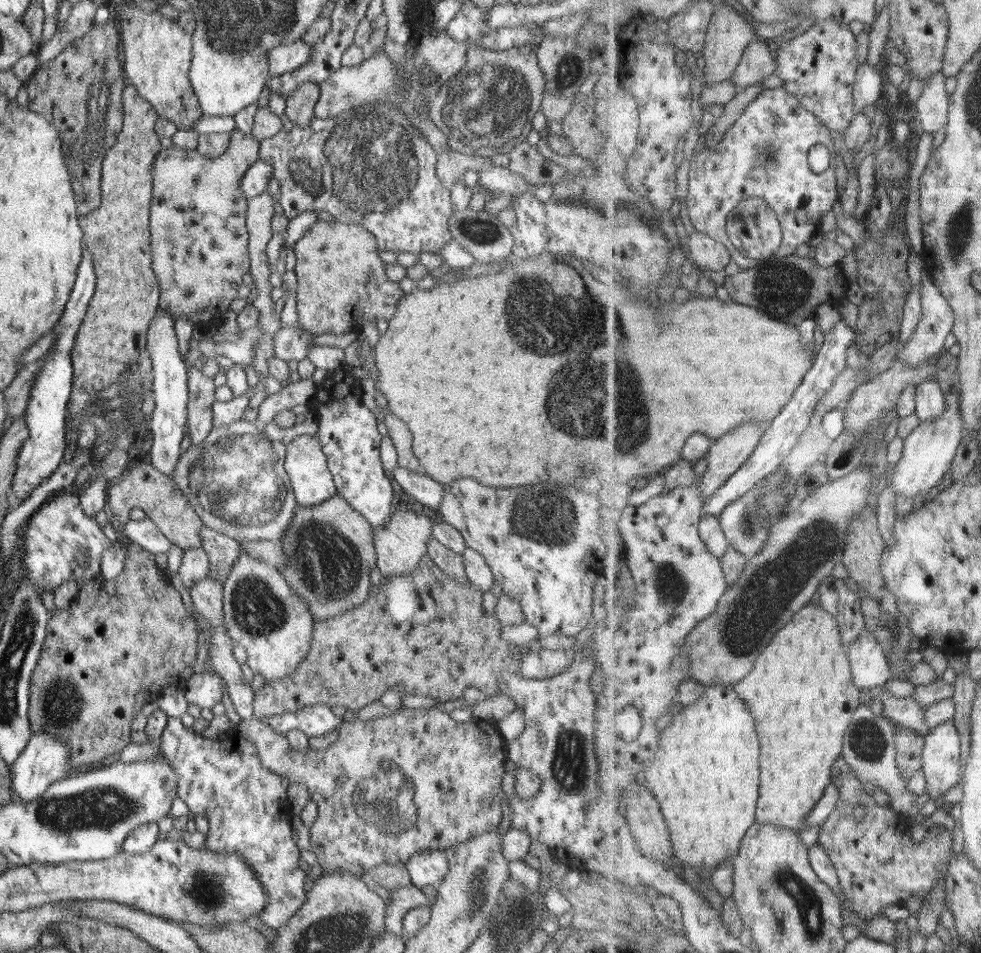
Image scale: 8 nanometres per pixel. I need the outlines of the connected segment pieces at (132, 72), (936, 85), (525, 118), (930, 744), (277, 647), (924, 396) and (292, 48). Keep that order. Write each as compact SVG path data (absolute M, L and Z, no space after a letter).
M139 7L117 9L118 28L121 37L121 56L124 59L124 74L127 84L134 85L138 94L148 101L157 114L176 123L178 129L190 130L200 118L202 110L189 81L189 70L193 56L193 40L179 23L158 11L145 12Z
M941 71L926 79L924 91L917 100L921 124L928 132L940 132L950 124L952 94L946 86L948 77Z
M530 46L511 50L469 48L467 65L456 76L440 85L438 94L430 98L429 117L444 133L448 146L455 154L490 157L508 153L526 140L532 128L532 118L540 110L545 89L545 76L537 64Z
M957 720L936 727L927 736L924 772L932 798L942 798L962 782L963 738Z
M241 549L238 560L232 566L223 586L224 595L222 598L224 598L224 603L222 603L222 610L224 610L224 617L222 620L224 620L226 634L232 638L235 645L241 645L245 648L248 656L246 663L252 671L263 676L268 683L294 673L303 658L308 655L308 647L312 647L315 617L310 614L308 604L298 594L294 594L290 590L288 582L284 580L284 576L279 570L260 558L252 558L250 554L244 554L244 550Z
M928 379L917 386L917 414L924 422L933 422L948 411L947 395L944 393L940 380Z
M301 40L290 45L280 44L272 48L267 55L270 76L282 75L306 65L306 61L311 59L312 48L312 45L306 45Z

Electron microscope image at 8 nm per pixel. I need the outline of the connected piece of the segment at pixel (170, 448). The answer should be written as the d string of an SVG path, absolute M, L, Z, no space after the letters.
M158 306L154 319L148 327L147 350L152 359L150 379L154 384L154 405L151 406L149 428L153 436L152 451L148 457L153 468L160 470L165 475L172 476L182 455L182 438L184 425L187 422L188 405L188 373L186 363L178 350L178 338L174 329L174 317L164 307Z

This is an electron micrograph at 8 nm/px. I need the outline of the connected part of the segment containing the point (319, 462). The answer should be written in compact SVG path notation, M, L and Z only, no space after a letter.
M302 434L287 444L285 454L285 472L290 478L295 506L310 506L320 504L337 493L332 473L327 466L327 457L320 447L318 436Z

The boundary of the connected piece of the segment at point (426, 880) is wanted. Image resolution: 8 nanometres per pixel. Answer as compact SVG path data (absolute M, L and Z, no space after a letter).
M436 849L419 851L411 854L405 868L416 887L436 887L448 875L448 852Z

